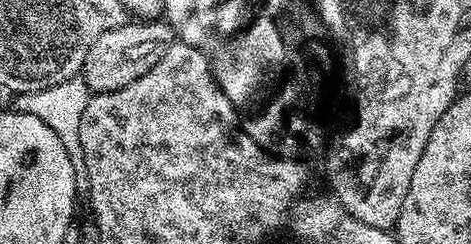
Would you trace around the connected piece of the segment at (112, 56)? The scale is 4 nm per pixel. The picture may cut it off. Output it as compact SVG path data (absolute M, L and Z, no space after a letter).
M130 20L120 28L112 28L99 36L96 44L88 48L88 56L82 65L81 78L86 86L95 94L116 92L132 80L140 80L168 52L168 48L175 42L174 29L165 20Z

